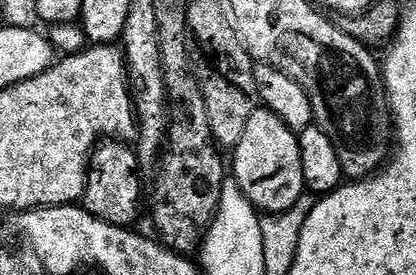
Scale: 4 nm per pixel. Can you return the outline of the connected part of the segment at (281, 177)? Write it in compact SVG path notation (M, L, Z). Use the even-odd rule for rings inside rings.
M265 107L255 108L232 155L239 190L257 210L267 214L284 213L303 198L306 184L299 136L275 112Z

